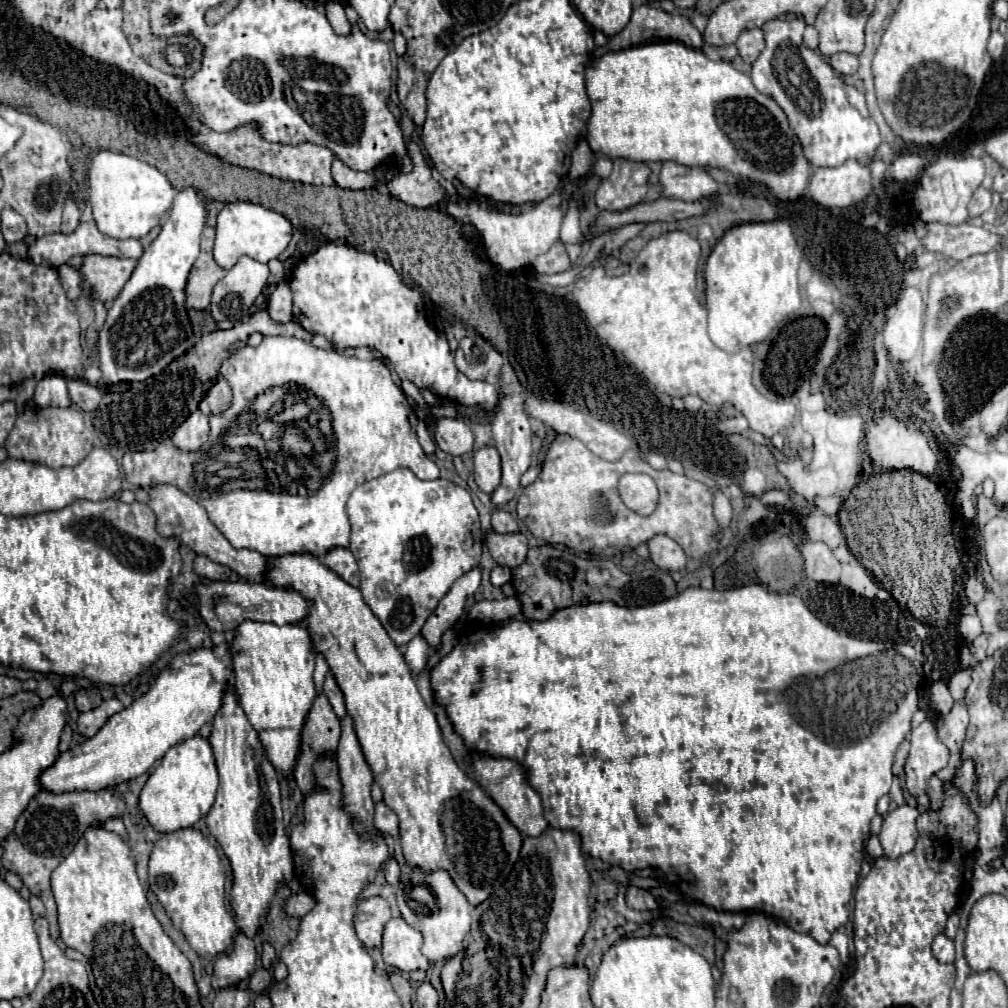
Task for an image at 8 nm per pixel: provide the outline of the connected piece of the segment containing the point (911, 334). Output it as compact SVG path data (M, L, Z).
M908 286L892 308L888 308L888 320L884 326L884 346L892 360L908 362L922 340L922 316L924 316L924 292Z

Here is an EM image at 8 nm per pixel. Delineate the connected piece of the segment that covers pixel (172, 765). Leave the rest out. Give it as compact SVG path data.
M196 734L174 744L158 764L158 768L148 778L146 786L140 792L140 808L146 814L148 822L158 832L180 830L184 826L196 824L202 816L208 814L214 804L218 788L218 772L214 764L214 754L210 742Z

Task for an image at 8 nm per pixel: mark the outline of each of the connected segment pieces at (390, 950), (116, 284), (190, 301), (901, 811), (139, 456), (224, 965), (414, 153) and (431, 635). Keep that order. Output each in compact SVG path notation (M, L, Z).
M392 918L384 926L382 942L382 960L388 966L398 968L400 972L428 970L428 960L420 952L422 934L408 926L402 918Z
M84 256L82 276L84 288L92 290L92 298L102 302L114 302L124 284L130 280L136 268L136 260L132 258L106 258L106 256Z
M206 228L202 234L202 246L200 246L200 256L194 262L188 284L186 284L186 306L196 308L196 310L206 310L210 306L210 296L214 284L224 278L226 270L220 268L212 256L212 246L214 246L214 228Z
M908 804L898 806L884 818L878 838L886 858L900 858L902 854L910 852L916 846L918 840L916 820L918 820L918 810L910 808Z
M172 440L160 442L160 446L152 452L126 452L122 460L124 476L130 484L134 486L156 486L156 484L172 484L186 492L188 496L194 496L194 472L196 472L196 462L200 462L202 454L184 454L172 446Z
M238 934L234 940L234 948L228 954L222 954L214 962L212 988L220 990L226 986L234 986L240 980L246 980L256 966L256 946L254 940Z
M410 141L407 150L414 160L414 170L410 174L398 174L388 182L388 192L404 204L416 208L428 208L442 200L466 200L460 196L448 196L444 188L432 178L418 144Z
M480 568L470 570L468 574L464 574L464 578L458 578L452 590L440 600L438 608L430 614L430 618L422 628L422 636L430 648L434 650L440 648L444 632L462 616L468 594L474 594L478 586L480 586Z

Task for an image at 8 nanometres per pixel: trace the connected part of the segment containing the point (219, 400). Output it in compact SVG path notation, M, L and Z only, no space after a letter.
M218 378L216 386L212 386L212 390L208 392L208 398L200 402L200 410L210 418L214 414L226 412L230 408L230 402L232 402L232 388L224 378Z

